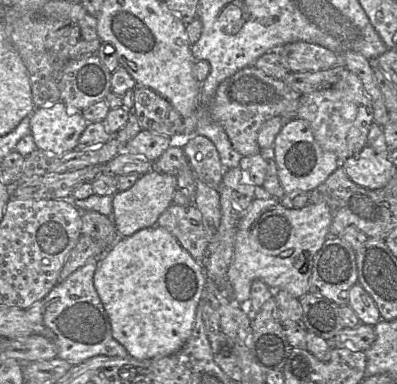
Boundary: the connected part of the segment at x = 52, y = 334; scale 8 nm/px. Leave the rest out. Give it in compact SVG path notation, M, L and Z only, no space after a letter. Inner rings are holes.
M99 258L89 259L65 280L58 282L44 298L26 309L27 317L32 323L33 333L53 342L57 347L57 358L66 360L72 366L98 355L120 358L129 356L126 349L113 338L109 317L94 287L94 273L98 262Z

